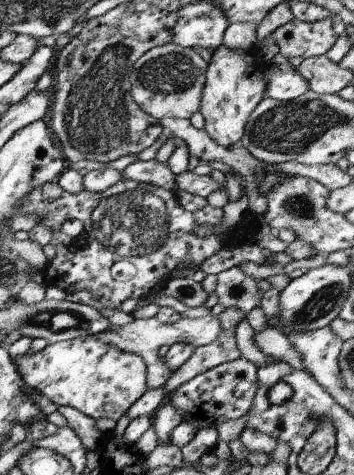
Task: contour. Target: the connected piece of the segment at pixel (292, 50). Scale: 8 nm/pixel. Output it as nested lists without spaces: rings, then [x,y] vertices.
[[[332,17],[307,23],[293,18],[271,33],[272,40],[287,61],[290,57],[323,56],[337,38],[331,30],[333,23]]]

